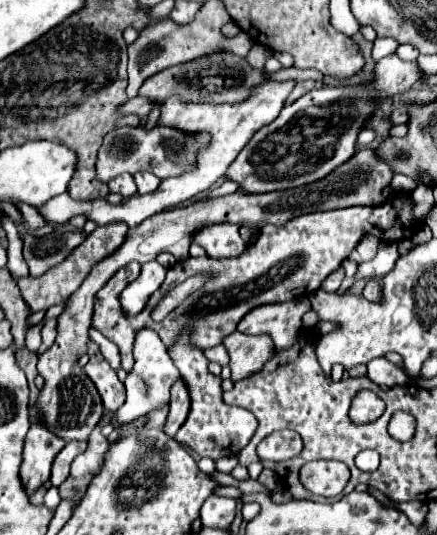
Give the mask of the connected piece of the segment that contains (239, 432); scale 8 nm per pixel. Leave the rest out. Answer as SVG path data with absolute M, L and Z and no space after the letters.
M184 327L178 331L178 337L174 345L168 347L168 353L178 367L180 375L184 377L188 389L190 389L190 399L192 399L192 409L182 425L182 429L176 433L176 441L180 445L188 445L192 451L196 451L200 457L210 457L210 459L220 459L220 457L230 457L238 455L252 439L256 433L256 417L248 411L230 411L230 405L220 405L220 377L214 377L208 373L208 363L204 361L204 349L196 347L190 337L192 329Z

